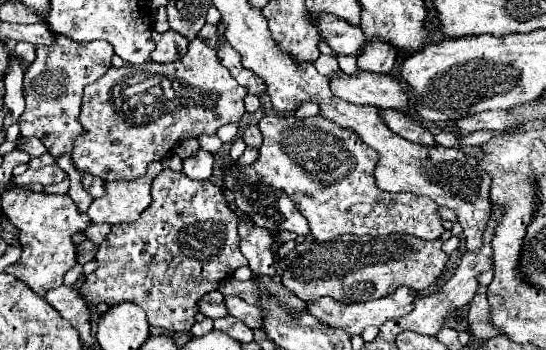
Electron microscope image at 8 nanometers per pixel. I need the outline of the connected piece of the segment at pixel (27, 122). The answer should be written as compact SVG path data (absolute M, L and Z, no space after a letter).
M57 35L55 45L37 47L37 59L31 63L23 79L23 95L27 109L19 119L21 137L37 137L53 157L73 151L73 139L81 133L77 115L81 111L83 89L105 75L111 67L113 47L105 41L77 43Z

